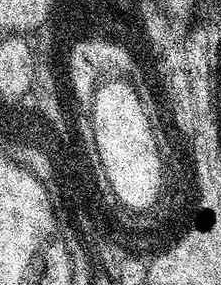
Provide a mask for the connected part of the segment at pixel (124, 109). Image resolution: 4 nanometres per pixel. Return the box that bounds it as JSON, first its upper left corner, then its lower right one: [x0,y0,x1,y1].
[91,79,165,214]

